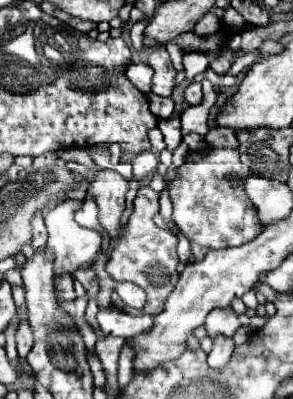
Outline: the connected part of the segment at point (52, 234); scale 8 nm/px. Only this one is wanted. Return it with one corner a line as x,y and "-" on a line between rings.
63,200
55,204
47,214
45,214
45,224
49,230
49,240
47,240
47,254
53,256
53,270
55,272
75,272
77,268
91,264
101,248
101,234
97,230
87,230
79,226
73,220
73,200

